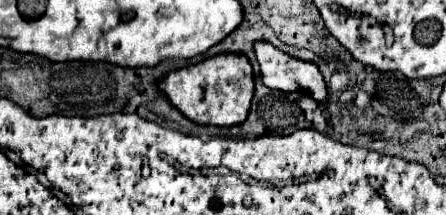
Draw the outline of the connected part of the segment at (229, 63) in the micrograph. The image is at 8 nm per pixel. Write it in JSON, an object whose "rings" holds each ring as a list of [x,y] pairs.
{"rings":[[[217,54],[199,64],[185,66],[181,70],[169,72],[159,88],[171,100],[175,108],[189,120],[197,124],[213,126],[235,126],[245,122],[251,98],[253,98],[253,70],[245,56],[241,54]]]}

